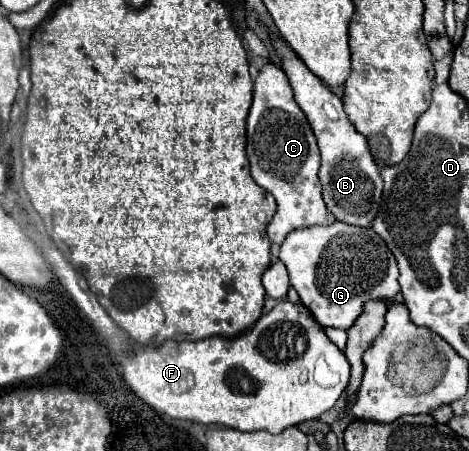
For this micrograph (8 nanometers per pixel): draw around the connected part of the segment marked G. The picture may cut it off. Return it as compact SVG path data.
M335 221L329 227L307 227L287 235L279 259L289 271L291 285L313 319L323 327L349 329L359 319L369 299L393 303L399 293L399 269L385 241L371 227Z

